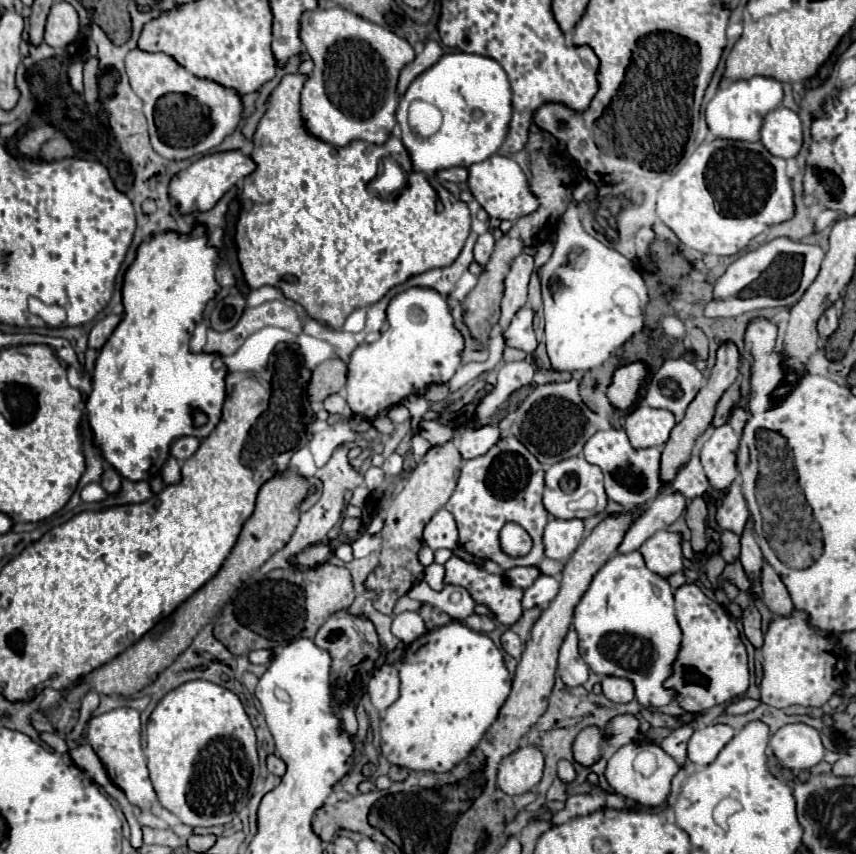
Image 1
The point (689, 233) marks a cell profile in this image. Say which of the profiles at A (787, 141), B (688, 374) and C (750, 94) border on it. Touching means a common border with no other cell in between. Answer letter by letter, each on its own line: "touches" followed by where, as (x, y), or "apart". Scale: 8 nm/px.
A: touches (771, 152)
B: apart
C: touches (741, 140)

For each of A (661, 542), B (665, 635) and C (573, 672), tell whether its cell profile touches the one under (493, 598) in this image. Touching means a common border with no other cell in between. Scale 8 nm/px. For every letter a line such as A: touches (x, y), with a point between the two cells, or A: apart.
A: apart
B: apart
C: apart

